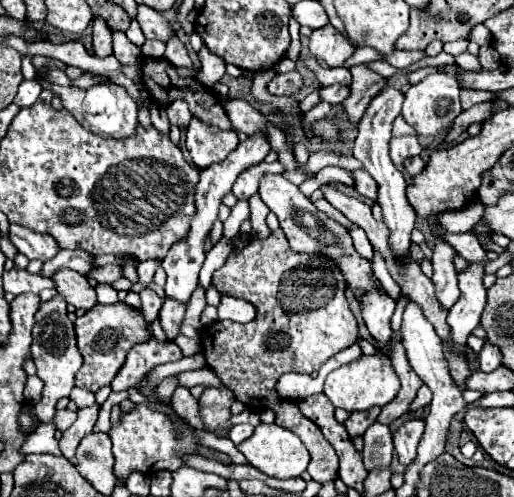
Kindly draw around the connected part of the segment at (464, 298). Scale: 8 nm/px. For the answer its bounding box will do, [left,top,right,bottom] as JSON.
[448,264,486,348]

